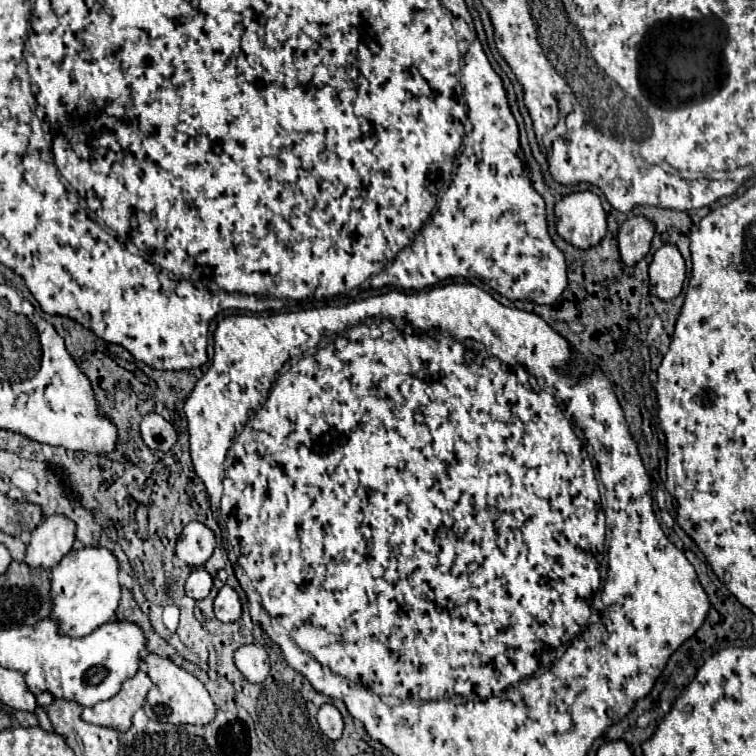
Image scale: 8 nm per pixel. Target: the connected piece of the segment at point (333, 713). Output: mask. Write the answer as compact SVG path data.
M323 704L317 714L317 724L329 740L337 740L343 732L343 718L333 704Z

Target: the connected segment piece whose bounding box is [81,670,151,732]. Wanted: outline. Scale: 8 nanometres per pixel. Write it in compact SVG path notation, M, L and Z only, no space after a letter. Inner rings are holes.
M139 670L133 678L125 680L119 694L111 700L99 702L93 708L83 708L81 718L95 726L115 728L117 732L127 732L131 726L131 718L137 710L143 708L145 696L151 688L149 676Z

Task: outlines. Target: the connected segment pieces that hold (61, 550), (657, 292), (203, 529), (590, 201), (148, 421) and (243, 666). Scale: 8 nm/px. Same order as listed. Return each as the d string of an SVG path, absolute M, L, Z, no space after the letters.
M59 514L45 518L33 532L27 546L25 564L53 570L75 542L75 524Z
M671 244L661 246L653 256L653 264L649 266L651 294L663 302L673 300L681 292L683 280L685 280L685 262L681 252Z
M191 522L183 528L181 536L177 538L175 556L183 560L187 566L203 566L211 558L213 548L215 548L213 532L201 522Z
M575 192L555 204L557 234L579 250L593 248L607 232L601 200L593 192Z
M147 414L141 424L141 438L143 442L151 448L151 450L161 450L161 452L169 452L171 446L177 440L177 432L171 426L171 422L167 422L163 416L157 414Z
M245 644L235 652L235 666L247 682L261 684L269 674L269 656L257 644Z

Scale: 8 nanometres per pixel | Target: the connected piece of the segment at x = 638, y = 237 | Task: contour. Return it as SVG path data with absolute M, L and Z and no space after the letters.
M637 216L623 222L617 236L623 264L635 266L639 260L643 260L643 256L649 252L651 238L653 238L653 224L647 218Z

